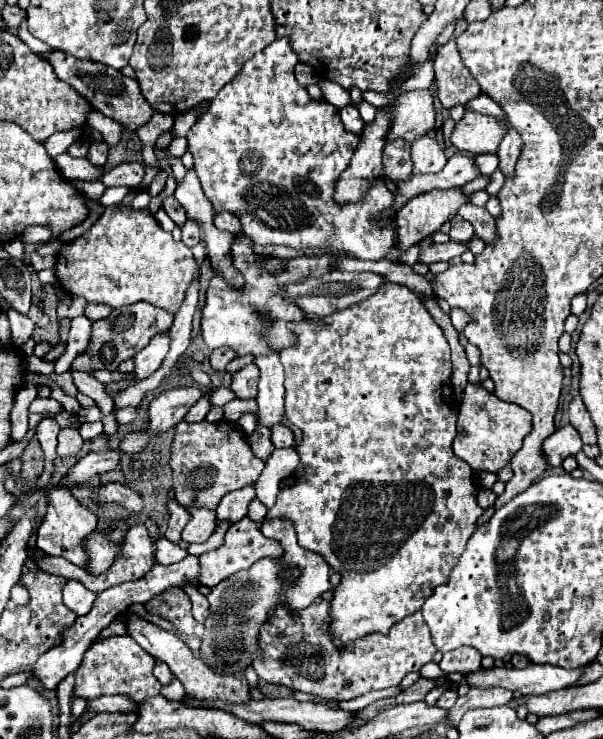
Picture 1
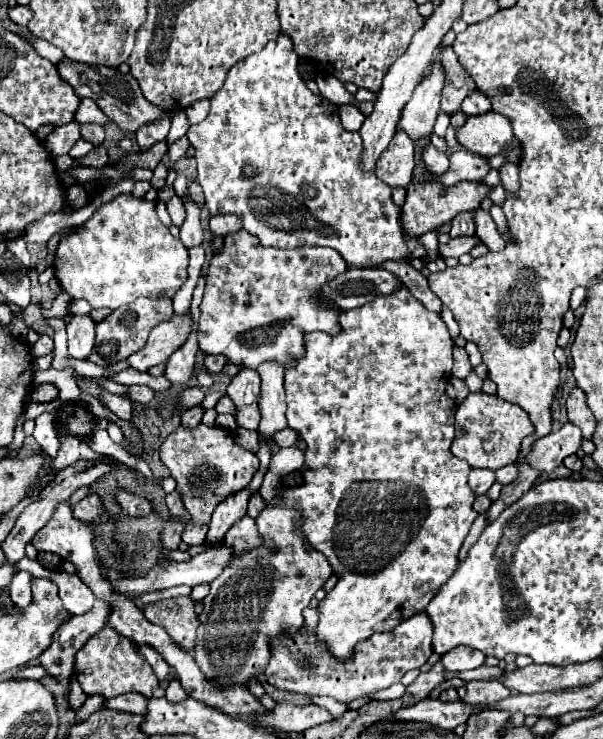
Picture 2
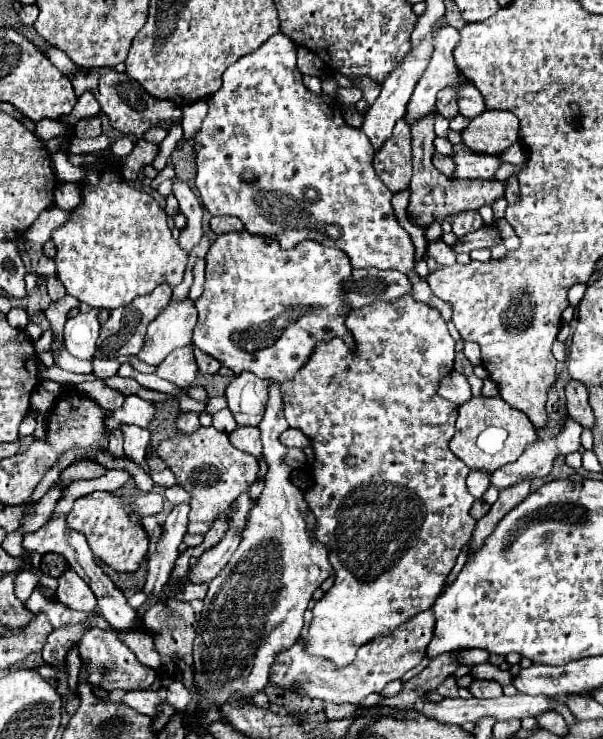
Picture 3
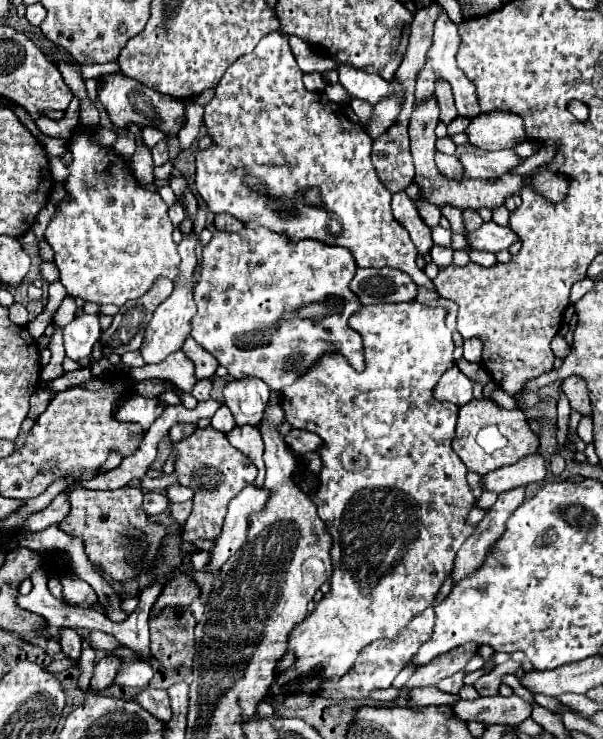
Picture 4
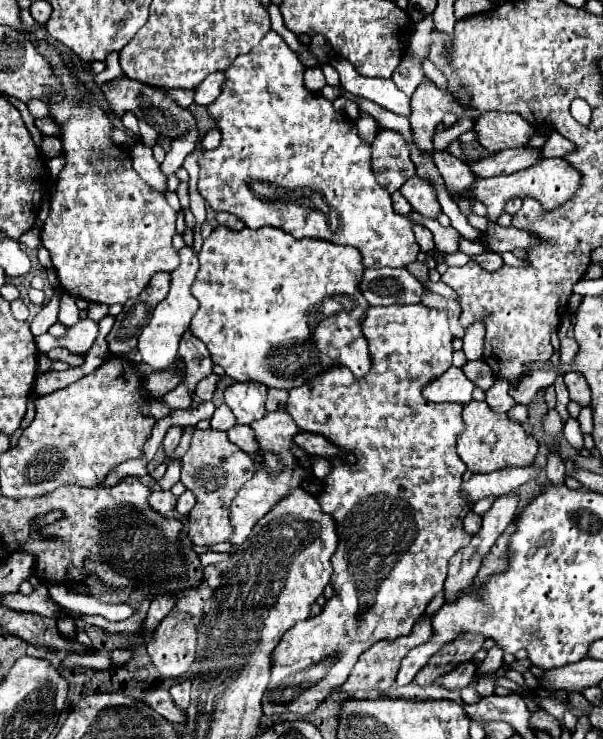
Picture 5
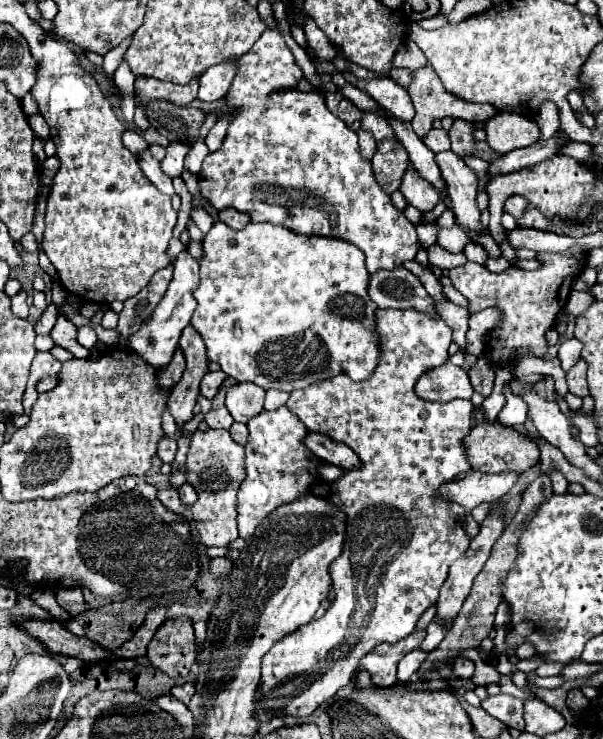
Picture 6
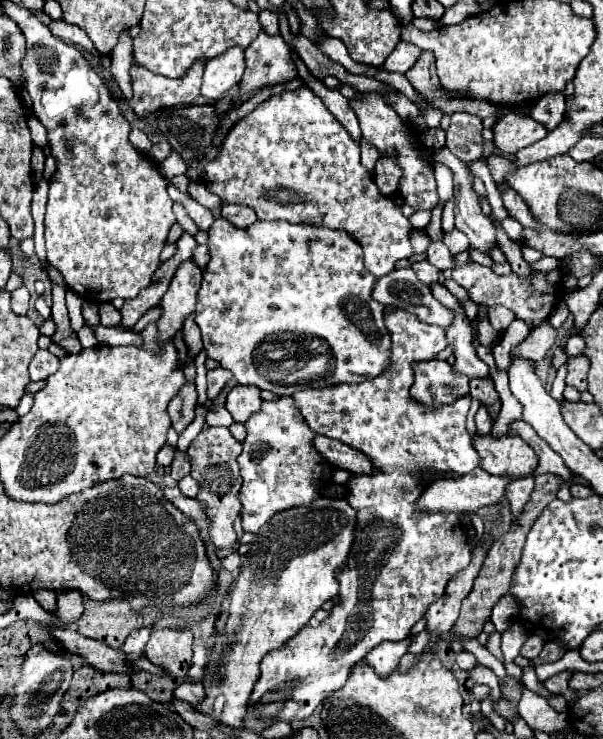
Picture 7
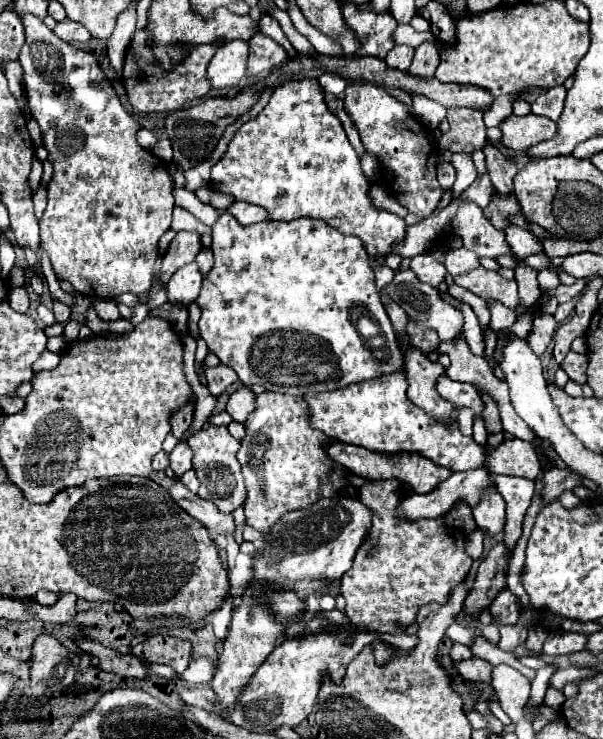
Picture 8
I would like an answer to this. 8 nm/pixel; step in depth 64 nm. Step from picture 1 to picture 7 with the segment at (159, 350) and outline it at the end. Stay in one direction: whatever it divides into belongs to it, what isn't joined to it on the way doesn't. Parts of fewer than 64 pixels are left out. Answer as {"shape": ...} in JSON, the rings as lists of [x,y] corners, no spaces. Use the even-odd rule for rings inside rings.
{"shape":[[[186,260],[180,268],[176,268],[170,288],[160,302],[162,316],[156,320],[160,344],[164,344],[164,340],[174,340],[176,332],[184,326],[184,320],[194,312],[200,280],[202,270],[194,264],[194,260]],[[86,324],[94,330],[94,334],[96,334],[96,338],[98,338],[98,342],[100,344],[114,344],[114,346],[124,346],[124,344],[142,344],[142,340],[140,340],[140,334],[138,332],[128,332],[128,330],[122,330],[120,326],[116,326],[116,328],[104,328],[104,326],[90,326],[90,324]]]}

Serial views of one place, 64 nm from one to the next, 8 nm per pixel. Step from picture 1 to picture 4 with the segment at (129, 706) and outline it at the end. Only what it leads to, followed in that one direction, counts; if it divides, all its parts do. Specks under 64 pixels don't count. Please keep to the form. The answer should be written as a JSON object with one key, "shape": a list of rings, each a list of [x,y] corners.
{"shape":[[[144,688],[142,692],[136,694],[136,700],[142,704],[146,712],[152,716],[158,716],[160,722],[168,722],[172,718],[170,710],[170,700],[166,696],[166,690],[156,690],[156,688]]]}

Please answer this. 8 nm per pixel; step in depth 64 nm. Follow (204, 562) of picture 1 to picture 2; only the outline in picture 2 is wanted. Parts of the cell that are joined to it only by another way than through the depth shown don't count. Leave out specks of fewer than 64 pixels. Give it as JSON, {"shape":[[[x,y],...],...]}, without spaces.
{"shape":[[[244,516],[242,520],[238,520],[228,532],[226,532],[226,546],[228,548],[232,548],[232,558],[230,558],[230,562],[234,560],[234,558],[240,558],[242,554],[246,554],[246,552],[250,552],[250,550],[254,550],[254,548],[258,548],[262,544],[262,538],[258,536],[258,530],[256,530],[256,522],[250,518],[250,516]]]}

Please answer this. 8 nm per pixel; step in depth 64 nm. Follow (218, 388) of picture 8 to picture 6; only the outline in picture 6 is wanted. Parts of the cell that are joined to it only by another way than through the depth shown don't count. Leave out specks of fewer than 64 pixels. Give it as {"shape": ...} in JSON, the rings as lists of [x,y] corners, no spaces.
{"shape":[[[218,370],[218,372],[208,372],[208,374],[202,378],[202,382],[200,382],[200,394],[202,394],[204,398],[212,400],[214,394],[218,392],[218,388],[220,388],[220,384],[222,384],[224,378],[226,378],[226,374],[224,374],[222,370]]]}

